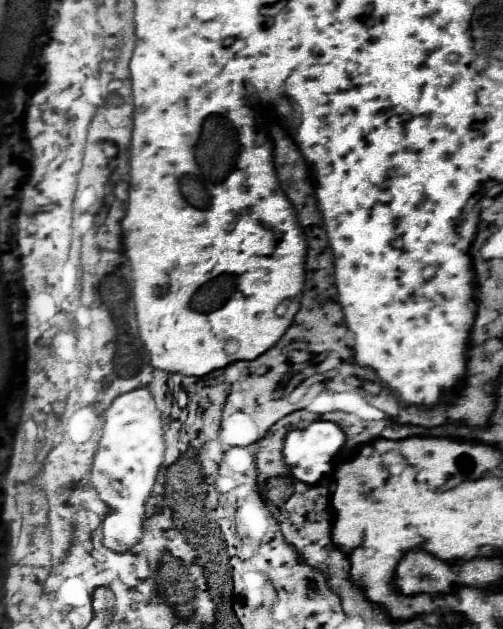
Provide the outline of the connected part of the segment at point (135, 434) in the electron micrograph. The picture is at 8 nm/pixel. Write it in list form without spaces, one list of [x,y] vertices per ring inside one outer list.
[[[114,399],[104,411],[104,419],[91,475],[71,489],[83,489],[80,495],[88,495],[92,489],[100,495],[110,507],[102,521],[102,543],[116,553],[126,553],[140,541],[144,531],[144,507],[164,459],[164,433],[156,403],[140,403],[140,399]]]

